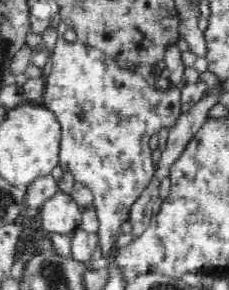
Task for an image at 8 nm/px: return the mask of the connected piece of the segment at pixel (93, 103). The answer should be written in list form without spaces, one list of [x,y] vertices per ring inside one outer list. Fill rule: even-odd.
[[[58,37],[55,47],[53,48],[52,54],[52,69],[45,79],[45,92],[42,100],[42,104],[48,109],[52,109],[56,113],[56,117],[62,125],[62,141],[60,150],[60,164],[68,166],[68,173],[72,175],[76,183],[82,184],[88,187],[94,196],[94,208],[95,214],[99,223],[99,245],[102,249],[102,254],[104,258],[108,258],[112,254],[112,248],[114,248],[114,242],[118,238],[118,230],[120,226],[125,222],[129,221],[129,213],[131,212],[132,204],[135,204],[142,192],[151,184],[156,172],[156,164],[151,160],[151,149],[150,140],[152,136],[160,134],[164,128],[166,130],[171,130],[175,128],[176,122],[178,122],[182,113],[182,94],[180,93],[180,87],[176,89],[166,89],[157,90],[154,85],[150,86],[146,77],[140,74],[140,72],[135,71],[131,67],[126,65],[121,65],[121,63],[115,60],[113,57],[104,54],[101,50],[94,47],[88,47],[84,43],[80,42],[67,42],[64,37]]]

